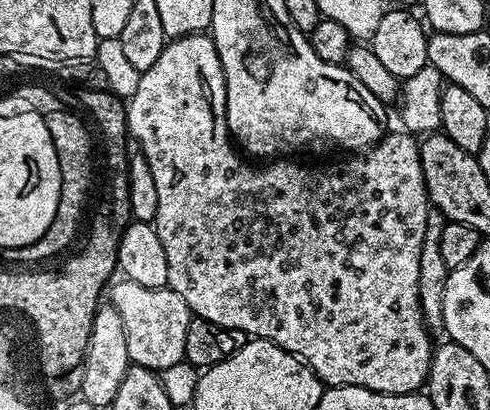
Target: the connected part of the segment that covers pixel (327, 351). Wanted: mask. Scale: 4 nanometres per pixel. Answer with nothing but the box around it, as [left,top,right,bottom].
[126,33,434,394]

